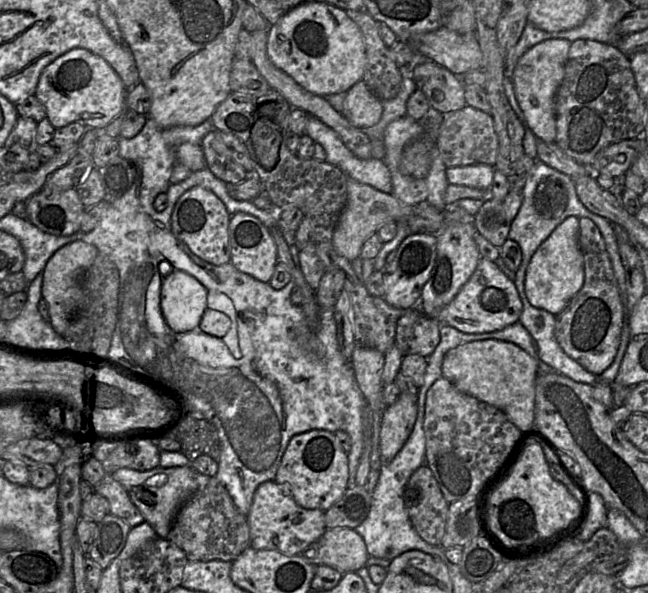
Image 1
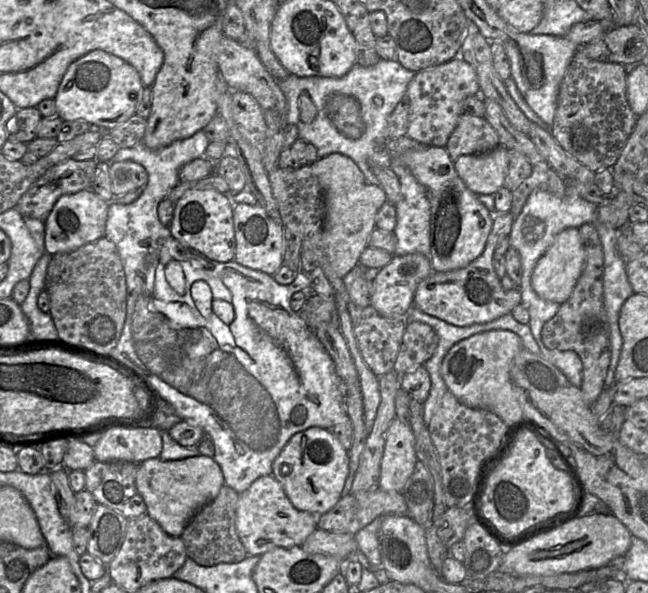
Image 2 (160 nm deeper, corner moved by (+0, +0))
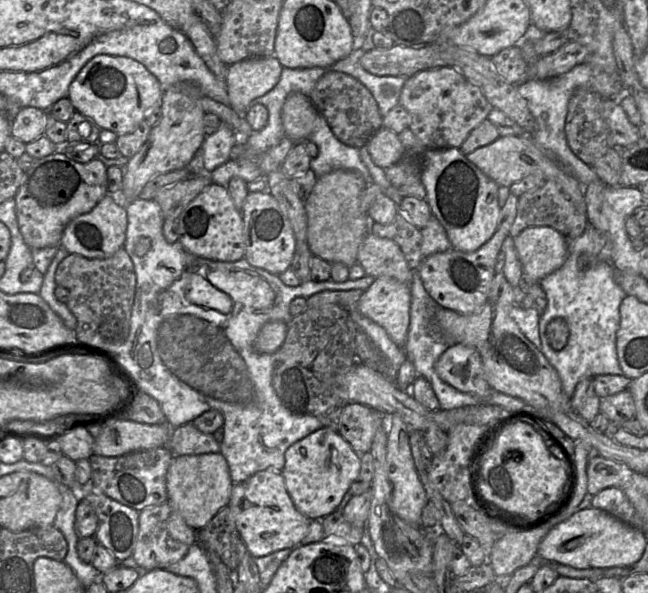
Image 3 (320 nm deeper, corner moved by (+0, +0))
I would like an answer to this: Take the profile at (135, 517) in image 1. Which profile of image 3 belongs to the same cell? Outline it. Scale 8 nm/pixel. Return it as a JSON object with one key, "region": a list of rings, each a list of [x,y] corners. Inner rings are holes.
{"region":[[[167,446],[135,451],[118,457],[92,454],[89,457],[90,487],[138,512],[163,504],[168,501],[166,473],[173,457]]]}

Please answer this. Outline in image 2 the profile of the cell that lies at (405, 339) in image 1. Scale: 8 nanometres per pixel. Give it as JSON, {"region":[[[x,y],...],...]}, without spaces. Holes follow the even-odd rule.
{"region":[[[407,323],[393,370],[401,376],[424,365],[434,354],[439,338],[427,324]]]}

